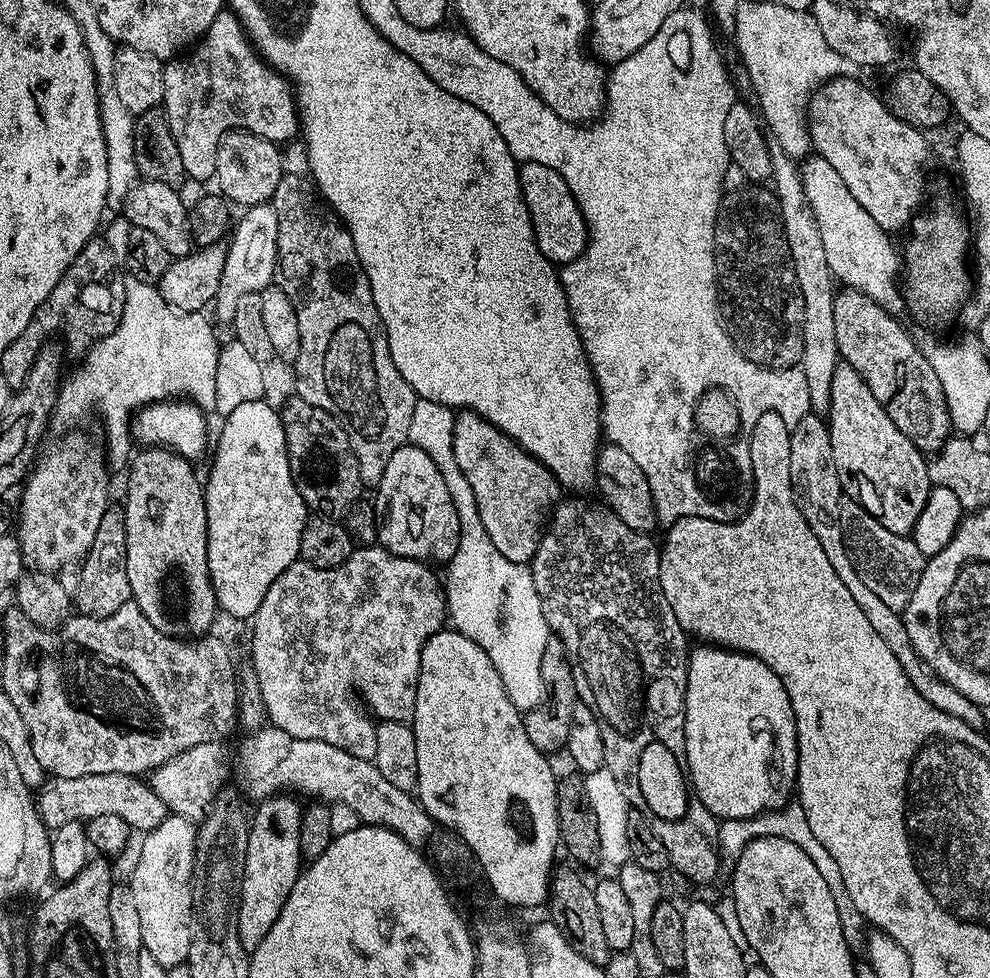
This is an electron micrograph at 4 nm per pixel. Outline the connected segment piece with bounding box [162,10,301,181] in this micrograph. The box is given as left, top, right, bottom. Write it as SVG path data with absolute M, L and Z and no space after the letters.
M231 10L216 15L191 51L165 63L162 107L189 181L213 179L218 146L227 132L243 130L267 140L292 142L301 131L292 85L253 48Z

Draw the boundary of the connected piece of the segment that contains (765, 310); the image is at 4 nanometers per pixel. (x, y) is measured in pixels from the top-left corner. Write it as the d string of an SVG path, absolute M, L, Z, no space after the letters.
M744 186L733 196L725 195L714 226L716 279L719 281L720 315L737 348L763 368L795 368L802 358L802 294L790 258L780 213L780 200L768 186Z

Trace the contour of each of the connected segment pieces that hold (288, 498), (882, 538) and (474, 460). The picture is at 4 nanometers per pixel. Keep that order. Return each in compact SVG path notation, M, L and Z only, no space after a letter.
M265 399L244 402L226 416L218 436L212 468L204 480L207 518L207 565L217 607L232 618L250 620L265 598L266 591L300 555L302 532L310 509L298 493L290 474L285 428L280 413Z
M841 499L840 528L844 531L844 544L858 578L862 578L862 582L866 582L866 586L870 586L890 610L903 613L924 573L926 558L918 546L908 536L886 530L886 526L882 526L882 522L878 522L856 500Z
M462 410L455 415L455 419L454 458L474 494L478 516L482 519L482 526L485 527L486 534L490 535L490 542L494 543L498 552L510 562L523 565L531 563L551 510L559 501L558 494L561 495L562 492L560 484L554 480L552 472L540 460L534 459L525 451L523 445L516 443L503 431L493 427L477 412Z

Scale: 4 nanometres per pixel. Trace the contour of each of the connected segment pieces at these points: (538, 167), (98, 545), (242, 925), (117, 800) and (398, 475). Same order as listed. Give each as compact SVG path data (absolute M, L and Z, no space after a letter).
M525 160L519 165L519 170L522 198L530 214L538 250L553 266L563 266L577 260L584 253L586 229L584 215L574 194L570 194L570 186L566 186L566 178L562 178L558 170L542 166L542 162Z
M110 506L106 514L102 514L98 534L94 534L94 546L90 546L79 568L80 581L76 588L74 584L74 608L79 615L101 620L132 600L130 578L127 577L126 522L123 507Z
M277 794L259 801L256 813L251 813L248 829L248 845L246 846L246 870L242 878L242 894L238 906L238 938L242 938L242 946L251 954L270 934L270 926L278 922L278 914L282 906L286 906L286 898L290 898L290 890L294 890L294 882L302 871L300 855L300 814L302 804L292 794Z
M86 774L86 778L48 778L40 785L35 797L36 809L49 830L57 830L66 823L87 822L98 814L118 814L129 829L147 834L155 830L165 818L162 798L147 779L126 774Z
M410 443L396 450L374 494L379 547L395 556L420 560L429 566L444 566L454 558L460 533L458 510L454 510L450 490L446 490L446 482L426 450L418 450L418 446Z

